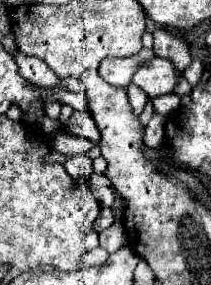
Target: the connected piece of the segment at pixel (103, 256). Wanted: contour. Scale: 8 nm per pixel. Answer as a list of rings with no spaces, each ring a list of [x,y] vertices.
[[[96,248],[96,250],[90,250],[84,254],[82,258],[82,268],[90,268],[90,266],[100,266],[108,260],[108,252],[104,248]]]

